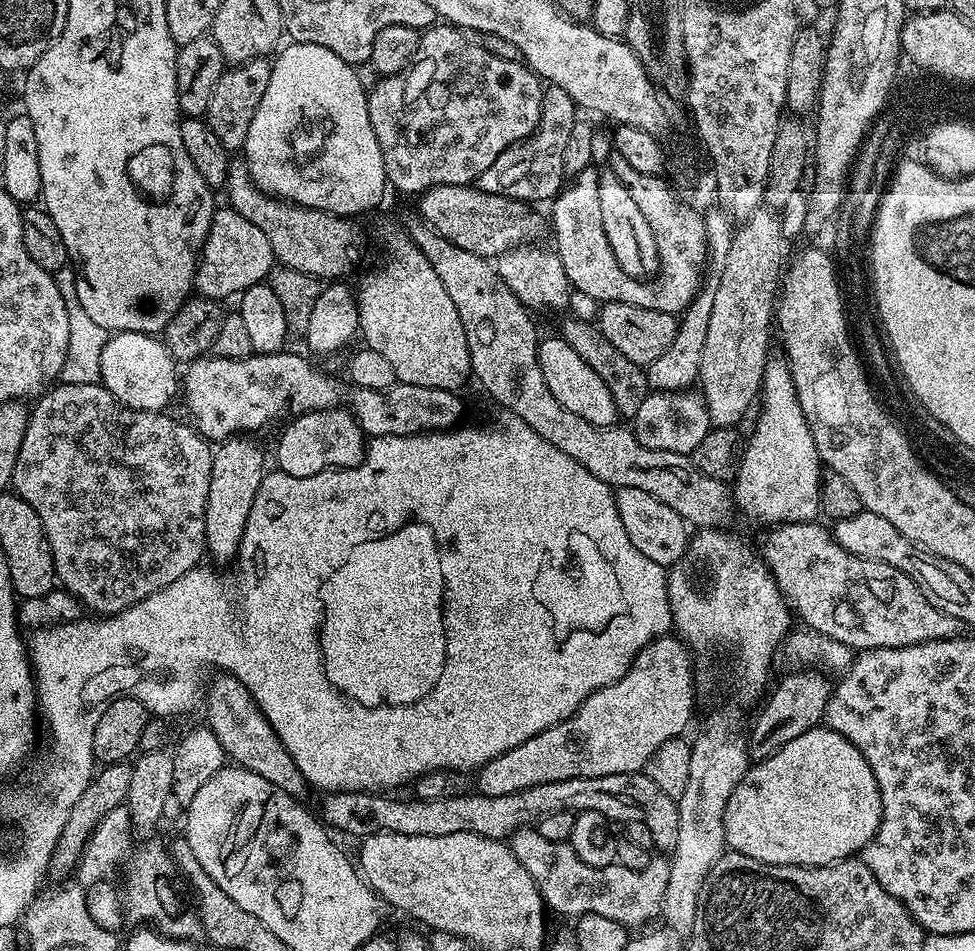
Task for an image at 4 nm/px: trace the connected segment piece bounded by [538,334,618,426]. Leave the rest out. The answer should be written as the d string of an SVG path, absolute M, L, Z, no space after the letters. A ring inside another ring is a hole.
M559 335L541 339L538 350L538 362L542 374L546 378L546 386L550 386L550 394L566 406L566 410L574 410L578 418L586 418L586 422L594 422L594 426L610 426L617 423L618 413L616 403L606 382L596 373L594 366L574 350L574 346L567 344Z

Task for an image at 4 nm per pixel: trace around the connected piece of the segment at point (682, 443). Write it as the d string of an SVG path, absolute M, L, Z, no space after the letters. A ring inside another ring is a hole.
M652 390L630 418L632 433L650 450L670 450L688 456L706 438L712 419L703 395L696 390Z

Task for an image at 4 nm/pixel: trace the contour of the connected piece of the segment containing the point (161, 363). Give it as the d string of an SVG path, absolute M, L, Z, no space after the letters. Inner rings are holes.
M117 332L109 335L106 346L102 346L100 383L119 404L143 412L164 412L167 409L167 404L172 400L172 395L175 392L177 395L178 392L178 372L176 376L176 368L178 368L177 361L172 359L163 339L146 332Z

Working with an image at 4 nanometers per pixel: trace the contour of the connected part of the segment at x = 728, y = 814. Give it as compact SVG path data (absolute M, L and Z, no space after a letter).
M817 726L794 738L794 742L786 742L786 746L770 758L749 767L730 794L730 802L726 802L724 842L731 851L746 854L746 858L758 858L758 862L821 868L863 853L874 838L882 817L880 791L870 762L862 758L854 742L842 738L842 734L832 728Z

